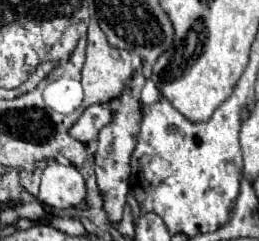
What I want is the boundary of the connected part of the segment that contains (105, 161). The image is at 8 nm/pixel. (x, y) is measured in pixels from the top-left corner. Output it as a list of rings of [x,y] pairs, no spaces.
[[[135,72],[127,92],[119,96],[117,100],[117,110],[115,110],[115,120],[103,128],[97,140],[97,156],[95,156],[95,176],[97,176],[97,186],[103,196],[103,208],[107,212],[109,224],[119,224],[129,192],[129,172],[127,160],[131,158],[131,152],[135,150],[135,124],[139,124],[139,104],[141,104],[141,88],[145,84],[145,78],[141,72]]]

